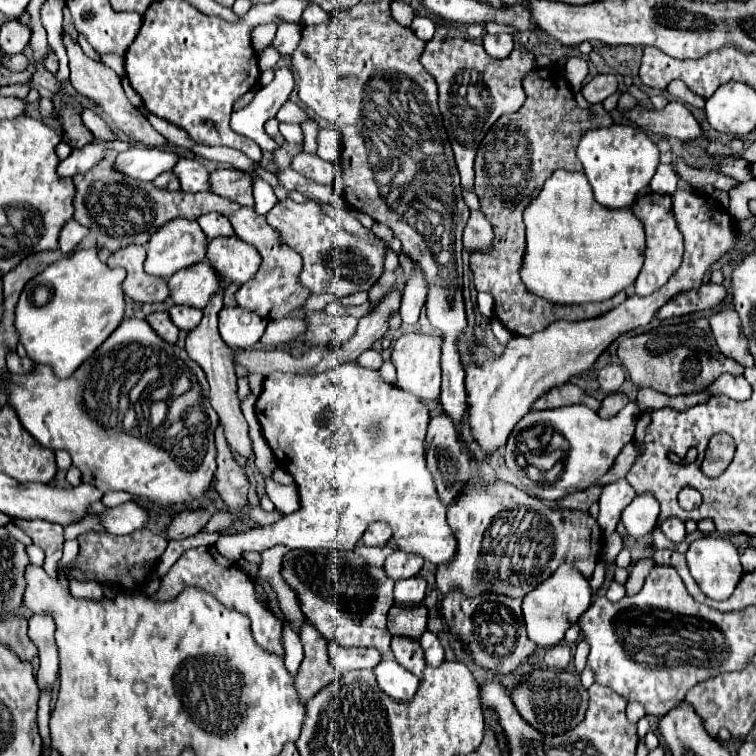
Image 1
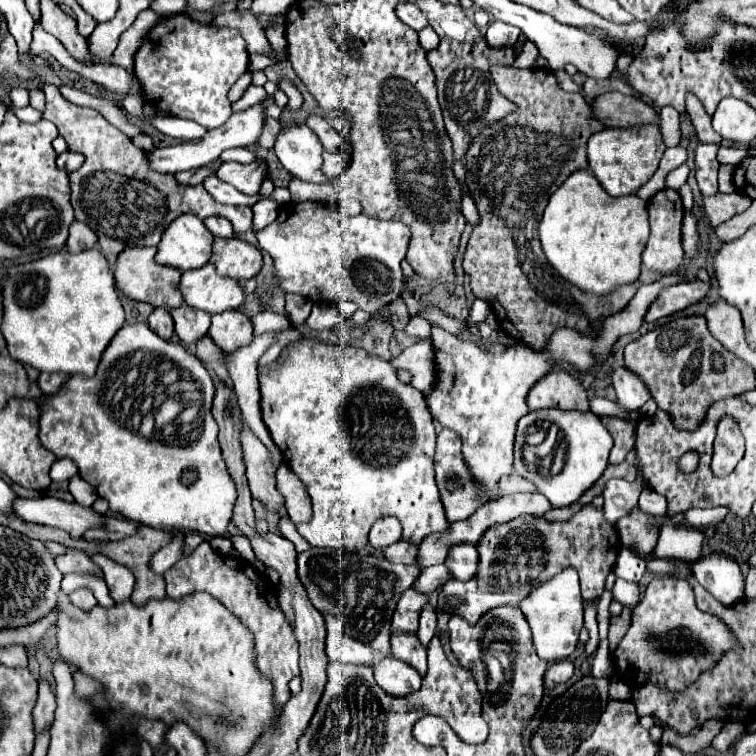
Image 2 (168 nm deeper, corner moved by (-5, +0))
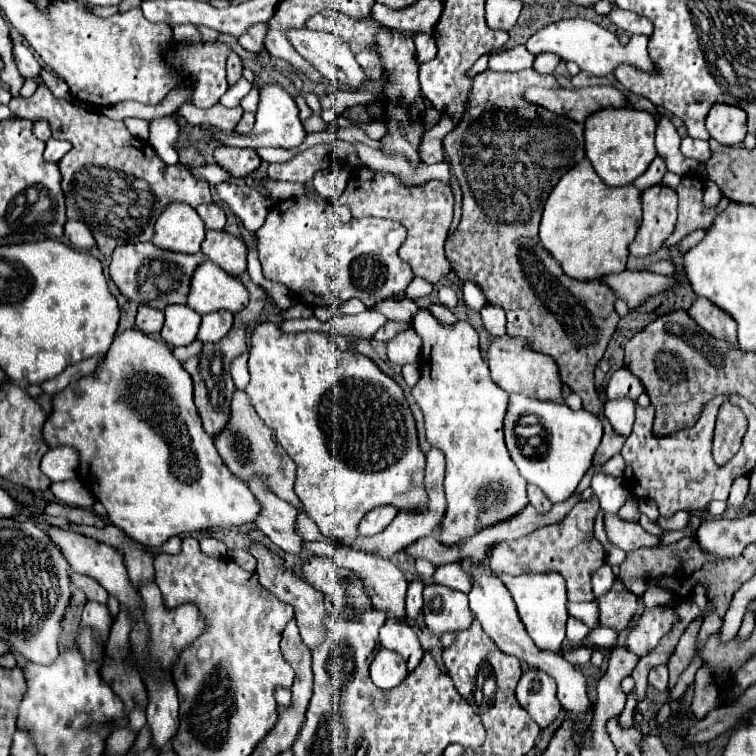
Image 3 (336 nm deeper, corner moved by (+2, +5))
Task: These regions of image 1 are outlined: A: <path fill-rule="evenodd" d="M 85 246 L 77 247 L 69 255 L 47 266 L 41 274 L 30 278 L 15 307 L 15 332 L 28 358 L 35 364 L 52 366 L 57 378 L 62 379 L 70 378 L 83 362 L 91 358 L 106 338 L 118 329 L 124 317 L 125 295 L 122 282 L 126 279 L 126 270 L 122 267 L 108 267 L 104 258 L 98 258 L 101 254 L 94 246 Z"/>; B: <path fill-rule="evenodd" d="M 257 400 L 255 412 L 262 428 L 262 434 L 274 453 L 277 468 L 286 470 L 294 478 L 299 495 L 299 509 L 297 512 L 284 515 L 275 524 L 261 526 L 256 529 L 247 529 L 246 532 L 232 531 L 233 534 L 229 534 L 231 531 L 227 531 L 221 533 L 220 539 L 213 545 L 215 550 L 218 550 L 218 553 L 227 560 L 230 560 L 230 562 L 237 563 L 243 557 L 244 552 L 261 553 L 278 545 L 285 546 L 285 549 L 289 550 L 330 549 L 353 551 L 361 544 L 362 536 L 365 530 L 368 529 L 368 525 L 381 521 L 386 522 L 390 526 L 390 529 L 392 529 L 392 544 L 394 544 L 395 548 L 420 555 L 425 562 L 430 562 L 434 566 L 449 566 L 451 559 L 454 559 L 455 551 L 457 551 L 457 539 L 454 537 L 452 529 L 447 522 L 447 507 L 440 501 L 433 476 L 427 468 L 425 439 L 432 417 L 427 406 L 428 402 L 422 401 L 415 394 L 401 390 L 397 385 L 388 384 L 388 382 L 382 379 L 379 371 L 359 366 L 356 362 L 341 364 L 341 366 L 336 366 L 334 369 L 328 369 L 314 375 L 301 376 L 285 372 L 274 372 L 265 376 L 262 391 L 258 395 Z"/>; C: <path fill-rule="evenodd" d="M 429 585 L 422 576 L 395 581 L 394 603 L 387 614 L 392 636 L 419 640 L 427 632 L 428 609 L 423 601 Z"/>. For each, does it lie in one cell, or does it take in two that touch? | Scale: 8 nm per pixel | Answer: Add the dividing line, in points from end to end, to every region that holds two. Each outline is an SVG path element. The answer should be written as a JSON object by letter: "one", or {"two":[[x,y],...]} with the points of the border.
{"A":"one","B":"one","C":{"two":[[422,603],[408,605],[395,605]]}}

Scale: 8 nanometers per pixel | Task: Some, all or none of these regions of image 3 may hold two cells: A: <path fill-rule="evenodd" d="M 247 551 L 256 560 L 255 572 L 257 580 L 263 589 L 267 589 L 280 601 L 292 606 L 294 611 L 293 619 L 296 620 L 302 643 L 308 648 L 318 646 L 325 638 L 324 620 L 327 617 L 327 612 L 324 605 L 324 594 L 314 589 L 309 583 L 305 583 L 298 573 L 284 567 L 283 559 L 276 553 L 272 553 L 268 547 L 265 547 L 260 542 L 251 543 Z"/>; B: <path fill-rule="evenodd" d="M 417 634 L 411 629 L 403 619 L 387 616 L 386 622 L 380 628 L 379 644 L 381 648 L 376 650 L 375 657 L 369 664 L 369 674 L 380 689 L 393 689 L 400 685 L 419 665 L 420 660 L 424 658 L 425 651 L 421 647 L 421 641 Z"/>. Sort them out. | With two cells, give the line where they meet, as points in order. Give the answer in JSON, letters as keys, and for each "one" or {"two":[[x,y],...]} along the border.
{"A":"one","B":{"two":[[382,647],[394,650],[403,659],[409,672]]}}

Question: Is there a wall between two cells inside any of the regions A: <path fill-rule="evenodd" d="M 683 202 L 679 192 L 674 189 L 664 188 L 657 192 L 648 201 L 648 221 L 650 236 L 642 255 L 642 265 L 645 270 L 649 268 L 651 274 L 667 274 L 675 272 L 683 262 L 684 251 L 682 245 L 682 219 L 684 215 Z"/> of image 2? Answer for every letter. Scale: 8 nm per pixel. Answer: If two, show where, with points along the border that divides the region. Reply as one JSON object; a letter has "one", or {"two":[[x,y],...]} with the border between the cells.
{"A":"one"}

